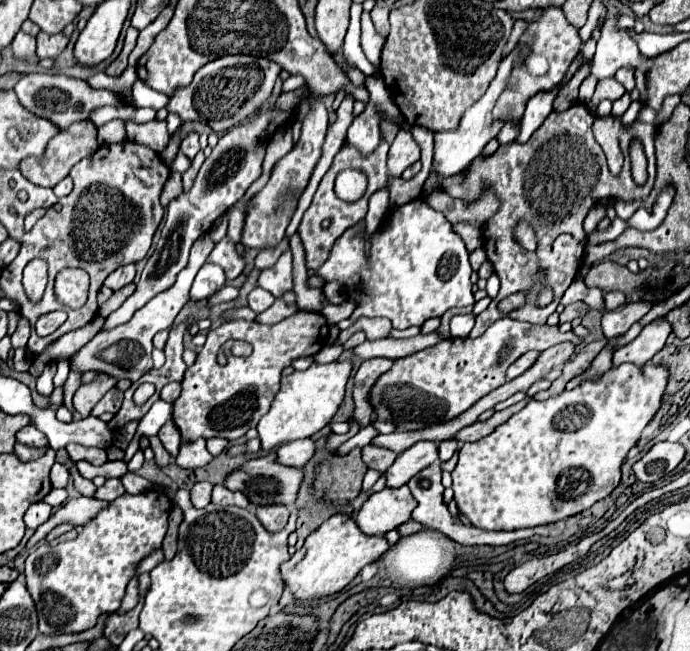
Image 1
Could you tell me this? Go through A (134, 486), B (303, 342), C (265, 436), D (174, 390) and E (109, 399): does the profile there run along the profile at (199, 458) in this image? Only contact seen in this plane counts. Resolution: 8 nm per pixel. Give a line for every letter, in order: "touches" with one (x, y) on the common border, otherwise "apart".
A: apart
B: touches (194, 440)
C: apart
D: apart
E: apart

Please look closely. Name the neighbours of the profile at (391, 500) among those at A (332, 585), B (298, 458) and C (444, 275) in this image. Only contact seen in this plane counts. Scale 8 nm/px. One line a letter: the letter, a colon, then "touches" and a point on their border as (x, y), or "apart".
A: touches (363, 531)
B: apart
C: apart

